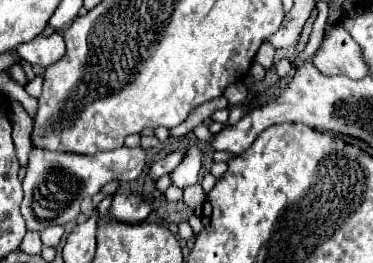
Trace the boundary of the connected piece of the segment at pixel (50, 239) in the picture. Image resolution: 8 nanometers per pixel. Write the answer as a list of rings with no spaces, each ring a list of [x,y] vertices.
[[[47,227],[43,233],[41,233],[41,241],[45,247],[57,247],[61,243],[61,237],[63,237],[63,227]]]

